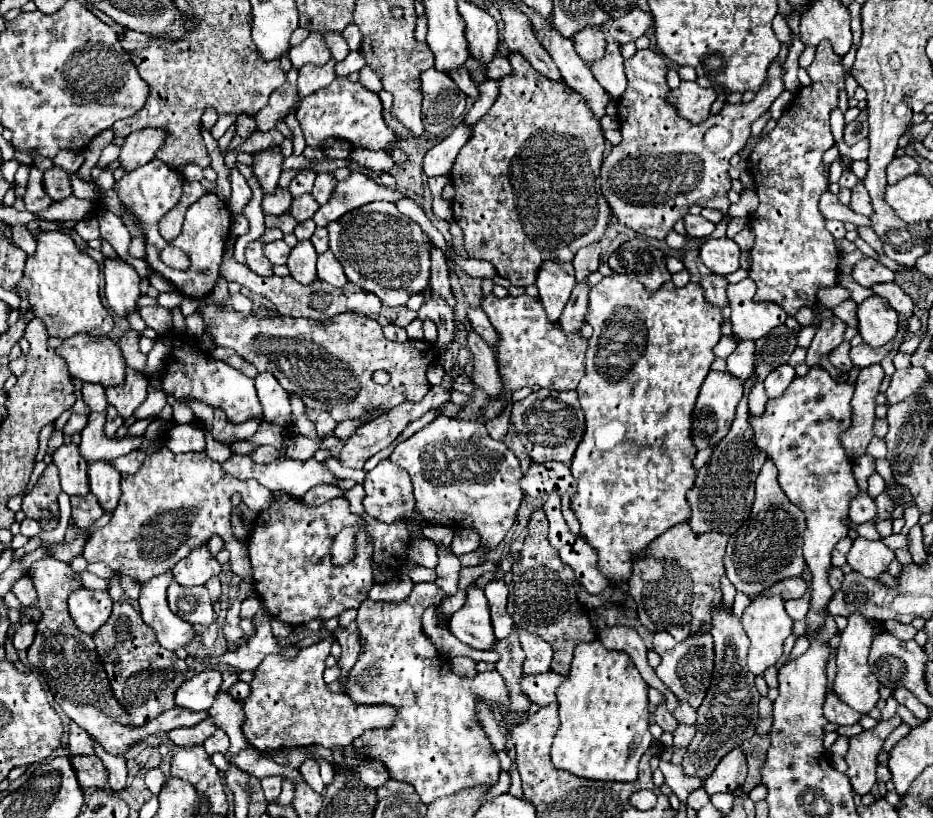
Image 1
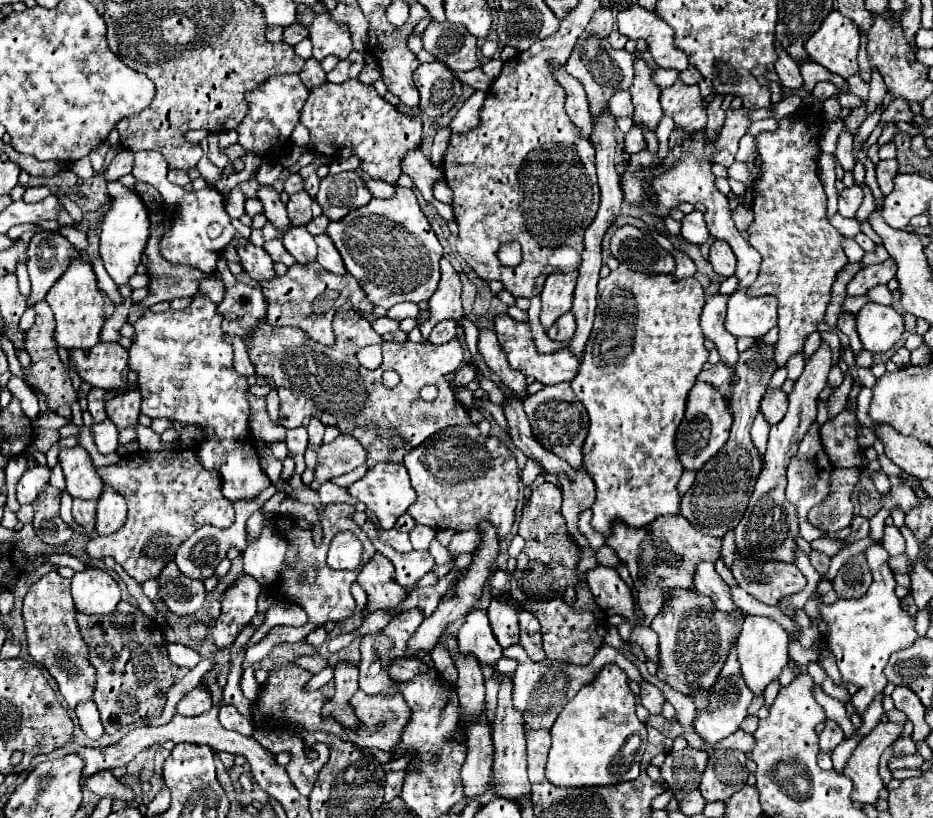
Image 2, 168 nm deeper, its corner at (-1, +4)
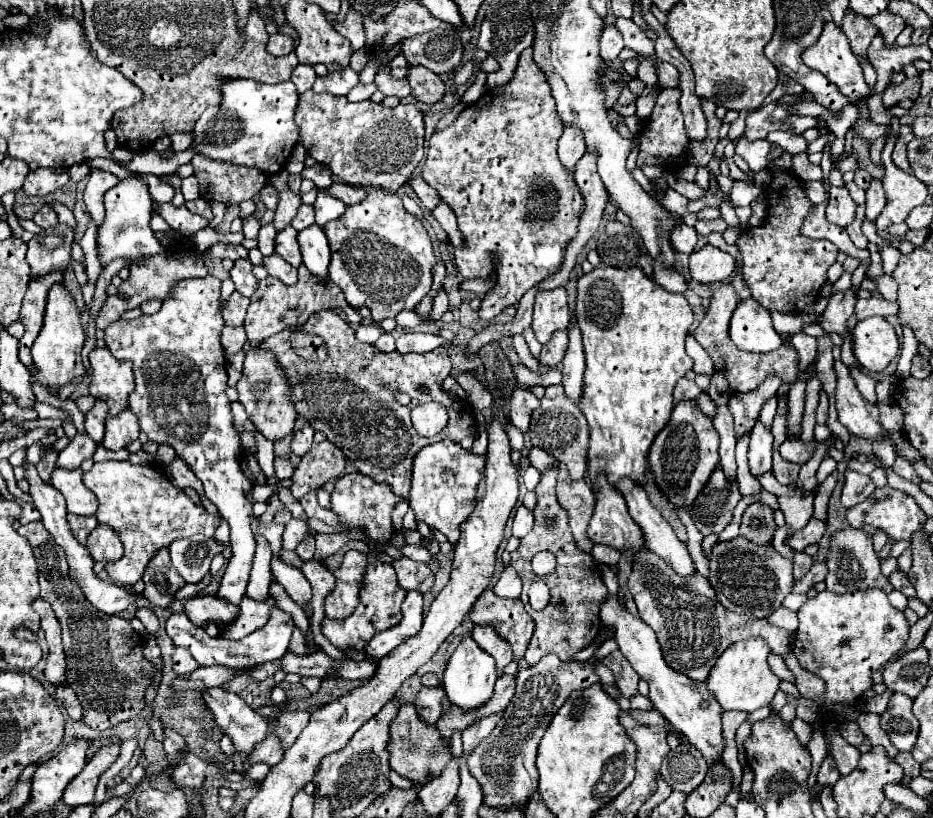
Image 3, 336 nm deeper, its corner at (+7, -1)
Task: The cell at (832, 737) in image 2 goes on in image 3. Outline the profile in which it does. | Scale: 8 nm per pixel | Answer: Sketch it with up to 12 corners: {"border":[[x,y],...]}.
{"border":[[825,757],[819,775],[821,787],[833,787],[839,777],[835,761]]}

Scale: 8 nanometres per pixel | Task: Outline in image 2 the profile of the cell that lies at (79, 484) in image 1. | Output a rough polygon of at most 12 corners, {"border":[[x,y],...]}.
{"border":[[83,446],[61,448],[73,498],[97,500],[103,480]]}

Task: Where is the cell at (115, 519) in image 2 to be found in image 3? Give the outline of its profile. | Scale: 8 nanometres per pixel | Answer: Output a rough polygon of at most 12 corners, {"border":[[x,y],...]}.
{"border":[[97,525],[87,549],[97,563],[123,557],[123,545],[107,525]]}

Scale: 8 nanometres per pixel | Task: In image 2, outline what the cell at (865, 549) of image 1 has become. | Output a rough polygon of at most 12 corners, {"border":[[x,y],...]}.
{"border":[[865,550],[859,600],[819,606],[860,715],[884,691],[889,656],[917,638],[901,610],[889,552]]}

